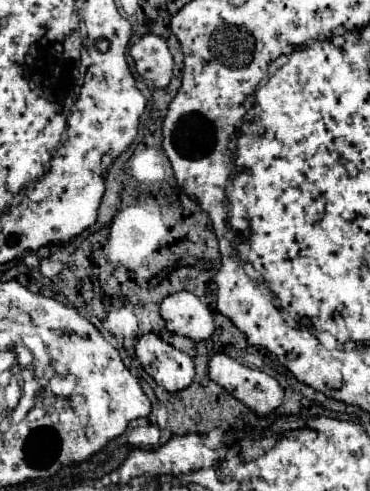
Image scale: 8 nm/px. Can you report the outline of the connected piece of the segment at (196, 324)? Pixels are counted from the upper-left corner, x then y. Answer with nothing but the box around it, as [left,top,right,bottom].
[161,291,215,341]

